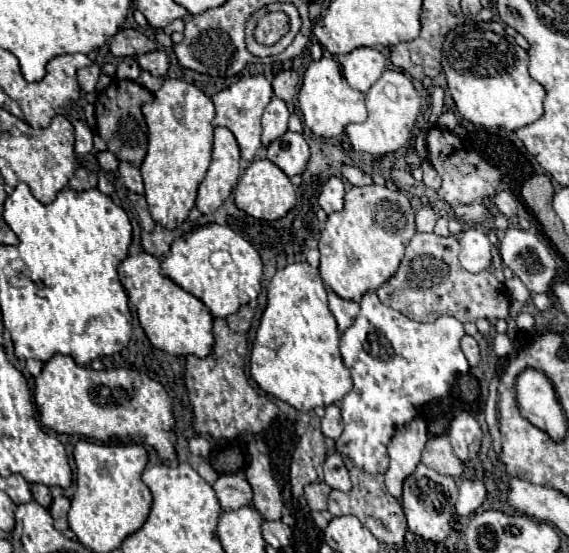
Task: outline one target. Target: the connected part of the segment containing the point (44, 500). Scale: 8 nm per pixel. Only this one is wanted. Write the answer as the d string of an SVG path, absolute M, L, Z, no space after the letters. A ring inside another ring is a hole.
M31 485L31 493L33 493L33 499L41 503L45 509L51 505L51 491L47 485Z

